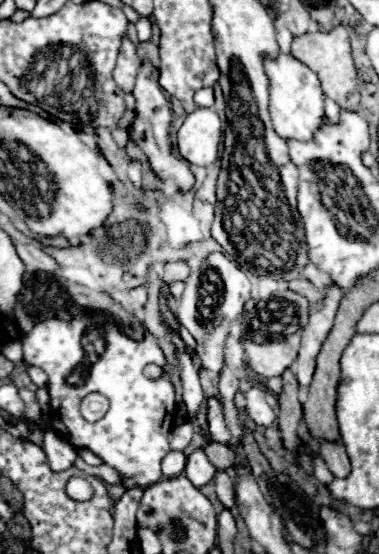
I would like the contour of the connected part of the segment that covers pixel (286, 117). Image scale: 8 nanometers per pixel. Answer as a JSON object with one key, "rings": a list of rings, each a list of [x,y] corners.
{"rings":[[[278,53],[274,59],[264,57],[264,71],[268,73],[270,117],[274,131],[284,139],[312,139],[324,117],[322,89],[316,73],[312,73],[302,61],[296,61],[290,53]]]}

